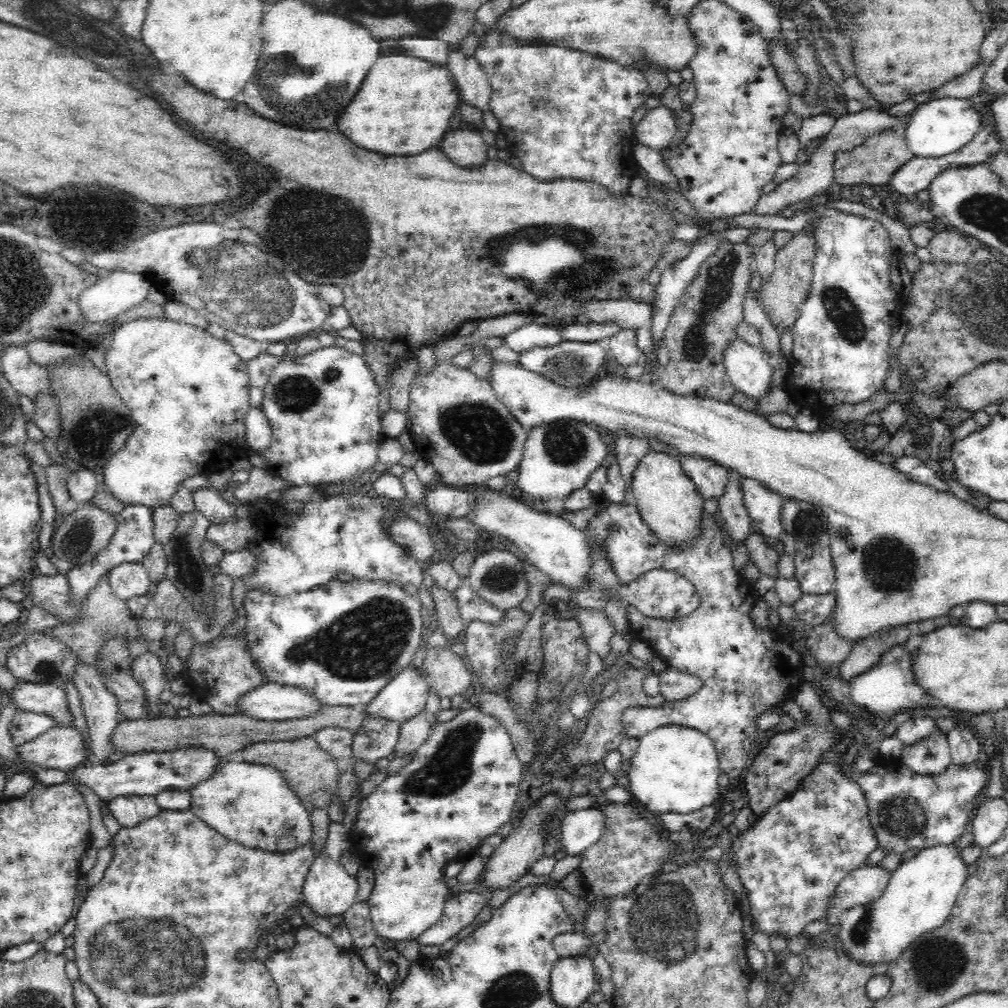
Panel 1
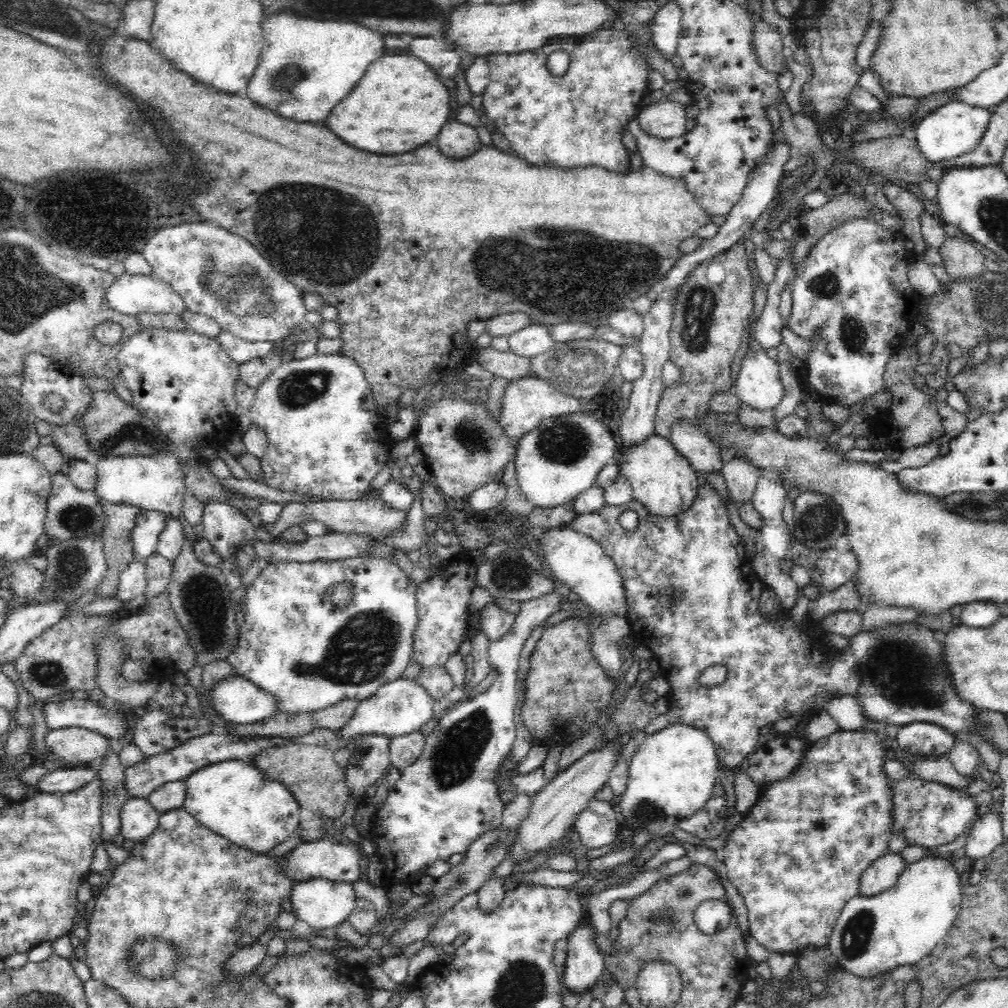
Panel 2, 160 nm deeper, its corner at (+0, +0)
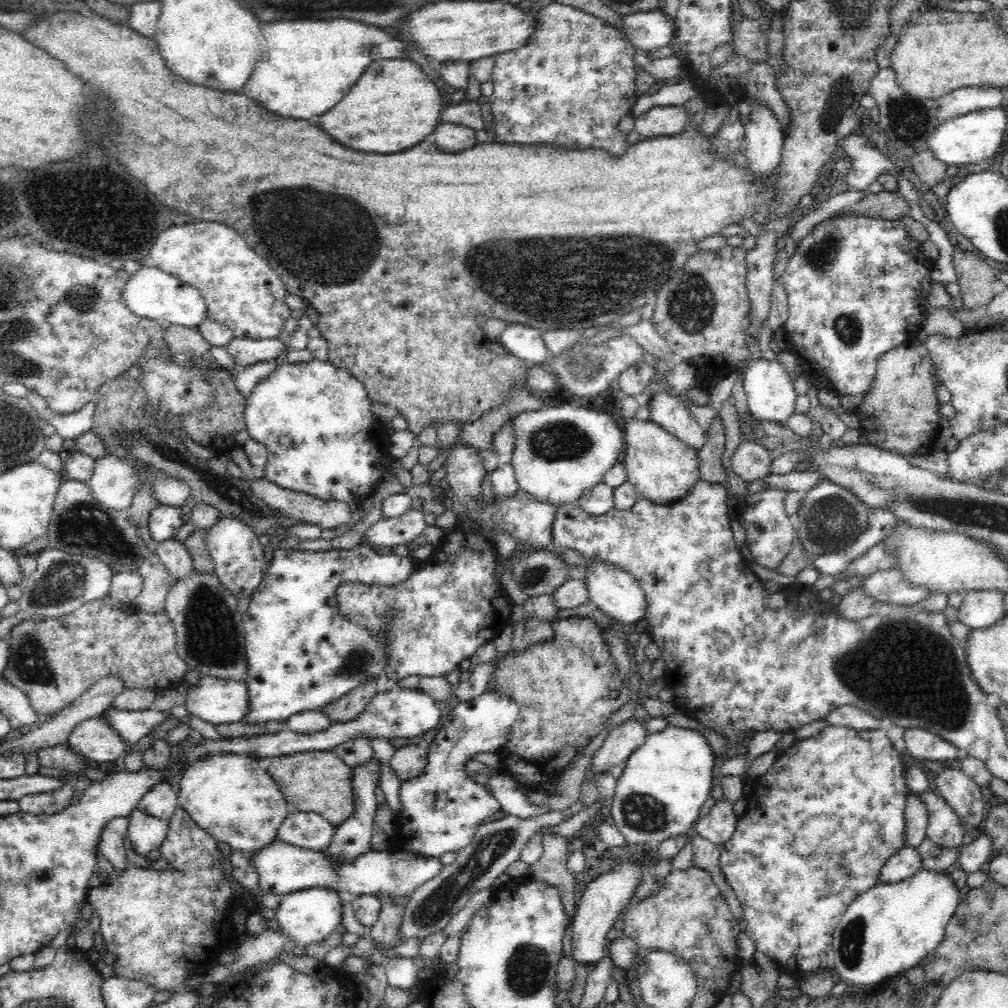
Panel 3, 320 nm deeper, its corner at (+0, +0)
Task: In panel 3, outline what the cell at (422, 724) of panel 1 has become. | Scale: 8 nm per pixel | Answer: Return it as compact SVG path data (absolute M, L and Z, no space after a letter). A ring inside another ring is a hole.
M425 744L423 745L414 745L402 746L394 752L392 756L392 769L401 783L410 782L418 776L424 774L426 766L428 766L428 754Z

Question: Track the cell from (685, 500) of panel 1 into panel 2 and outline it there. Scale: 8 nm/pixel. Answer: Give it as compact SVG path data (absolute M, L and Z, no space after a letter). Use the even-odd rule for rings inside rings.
M654 433L642 442L626 448L617 463L619 474L628 479L633 488L633 499L641 502L650 514L676 516L684 512L696 498L700 485L696 471L668 438Z

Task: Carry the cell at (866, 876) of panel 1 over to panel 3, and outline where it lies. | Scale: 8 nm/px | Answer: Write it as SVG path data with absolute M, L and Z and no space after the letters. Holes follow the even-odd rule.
M914 847L901 848L893 857L889 858L882 874L880 874L879 882L900 882L911 878L923 869L923 862Z

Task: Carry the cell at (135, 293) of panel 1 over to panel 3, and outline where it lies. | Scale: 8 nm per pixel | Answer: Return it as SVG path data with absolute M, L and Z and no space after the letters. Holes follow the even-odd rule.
M142 263L136 274L132 275L130 282L124 288L122 297L128 309L140 318L196 329L210 319L208 306L196 287L148 263Z

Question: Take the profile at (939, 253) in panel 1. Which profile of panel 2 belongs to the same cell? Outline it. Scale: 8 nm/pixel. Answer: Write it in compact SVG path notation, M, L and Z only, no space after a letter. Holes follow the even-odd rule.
M948 237L939 252L944 259L943 266L952 281L972 280L976 276L982 276L986 268L985 256L968 241Z

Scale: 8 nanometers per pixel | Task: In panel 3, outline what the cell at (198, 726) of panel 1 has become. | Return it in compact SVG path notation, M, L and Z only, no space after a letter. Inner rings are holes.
M376 678L370 682L364 682L356 688L352 688L348 694L344 694L338 700L323 707L322 711L333 722L343 723L354 720L363 713L363 710L369 705L370 699L378 694L376 687Z

